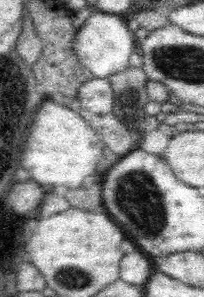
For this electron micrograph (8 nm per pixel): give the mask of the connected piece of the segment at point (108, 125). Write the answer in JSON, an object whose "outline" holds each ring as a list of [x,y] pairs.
{"outline":[[[113,113],[90,114],[87,122],[96,131],[104,146],[120,157],[134,150],[138,145],[138,136],[130,134],[128,127]]]}

